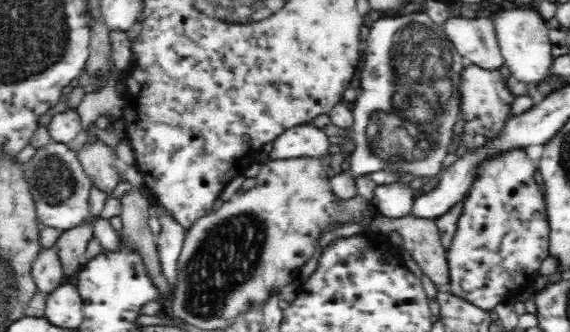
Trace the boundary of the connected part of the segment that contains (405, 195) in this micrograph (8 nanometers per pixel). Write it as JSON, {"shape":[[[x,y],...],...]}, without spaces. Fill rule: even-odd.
{"shape":[[[404,178],[390,185],[377,185],[372,202],[383,216],[398,218],[410,213],[412,199],[412,189],[408,186],[408,179]]]}

